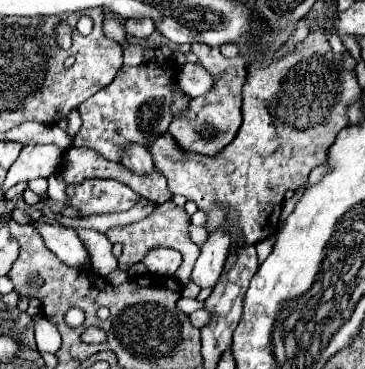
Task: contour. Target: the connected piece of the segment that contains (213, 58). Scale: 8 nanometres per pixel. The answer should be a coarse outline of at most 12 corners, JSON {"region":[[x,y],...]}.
{"region":[[196,45],[216,79],[170,133],[186,151],[220,153],[242,123],[244,59]]}

